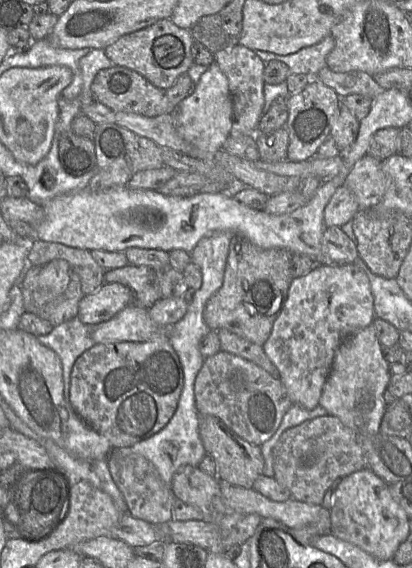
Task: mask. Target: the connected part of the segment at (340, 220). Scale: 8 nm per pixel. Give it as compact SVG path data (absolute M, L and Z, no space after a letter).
M341 185L327 203L323 221L327 227L341 227L351 221L359 210L358 202L349 188Z

